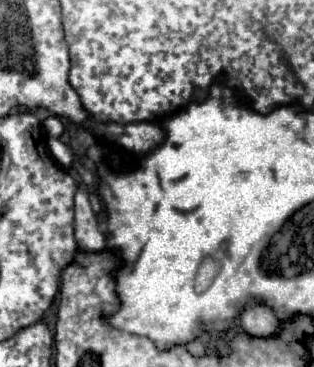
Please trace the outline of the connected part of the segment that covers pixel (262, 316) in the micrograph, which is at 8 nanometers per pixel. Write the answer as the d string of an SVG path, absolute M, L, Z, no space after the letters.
M253 304L241 314L241 328L251 336L269 336L277 328L277 318L271 308Z

